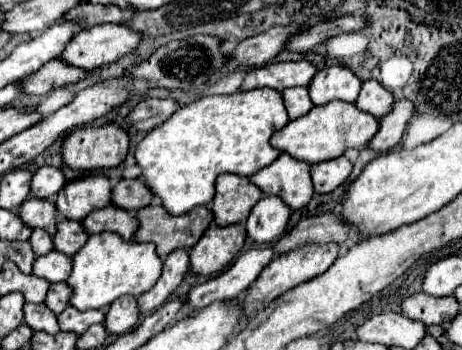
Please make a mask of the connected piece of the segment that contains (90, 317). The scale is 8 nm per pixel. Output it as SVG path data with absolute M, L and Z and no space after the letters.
M66 306L66 310L62 314L58 314L58 324L60 324L60 330L64 330L64 332L84 334L88 330L88 326L102 322L104 316L106 316L106 308L80 312L72 306Z

